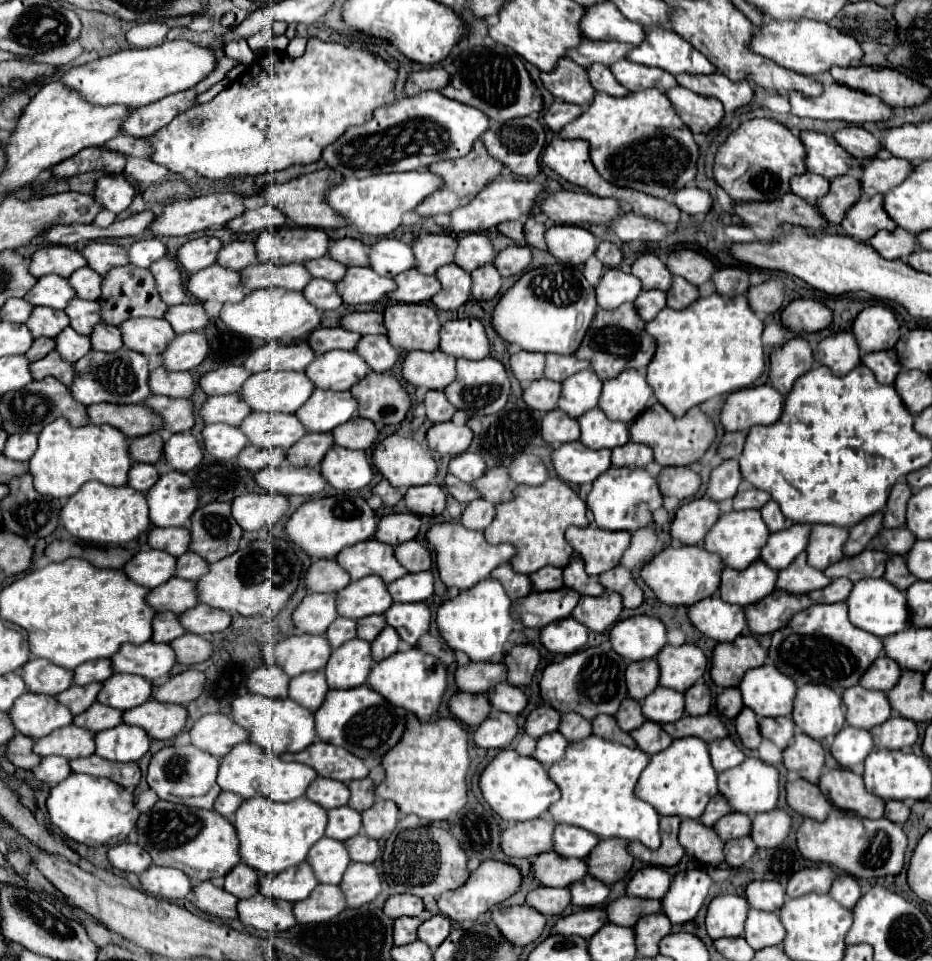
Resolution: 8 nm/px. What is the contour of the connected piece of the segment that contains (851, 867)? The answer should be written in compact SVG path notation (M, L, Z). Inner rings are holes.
M832 807L830 817L826 821L804 819L796 835L800 853L814 861L826 863L838 869L848 871L858 879L878 879L884 875L898 875L904 869L904 857L908 839L900 825L890 819L864 819L856 813Z

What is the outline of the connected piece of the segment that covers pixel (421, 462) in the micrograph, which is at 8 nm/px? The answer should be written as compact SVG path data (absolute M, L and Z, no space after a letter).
M396 433L376 445L374 465L398 489L426 485L438 471L432 451Z

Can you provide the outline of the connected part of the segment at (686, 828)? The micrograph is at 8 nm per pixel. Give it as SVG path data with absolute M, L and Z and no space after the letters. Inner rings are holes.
M684 819L680 823L680 843L690 857L704 865L718 867L724 863L724 841L714 827L706 827L696 819Z

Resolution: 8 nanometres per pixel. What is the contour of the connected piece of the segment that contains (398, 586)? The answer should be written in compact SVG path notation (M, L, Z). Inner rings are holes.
M430 571L422 573L406 573L398 581L388 585L390 595L396 603L416 603L426 601L434 593L434 575Z

